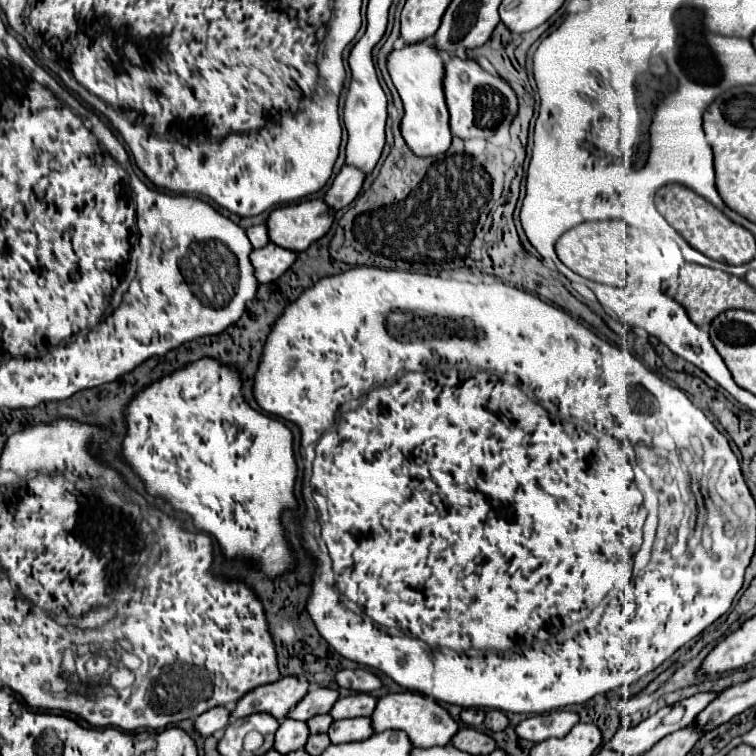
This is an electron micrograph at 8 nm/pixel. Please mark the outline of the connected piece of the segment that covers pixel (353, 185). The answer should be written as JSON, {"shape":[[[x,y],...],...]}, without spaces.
{"shape":[[[343,166],[341,172],[335,176],[333,184],[329,186],[329,190],[323,196],[323,202],[333,208],[333,210],[341,210],[347,208],[353,198],[359,194],[361,184],[363,184],[365,174],[353,166]]]}

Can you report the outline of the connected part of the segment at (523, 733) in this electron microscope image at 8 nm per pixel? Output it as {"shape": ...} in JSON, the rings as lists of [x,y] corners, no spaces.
{"shape":[[[555,710],[549,714],[537,714],[537,716],[531,716],[523,722],[519,722],[515,726],[515,734],[523,740],[543,742],[551,736],[563,738],[577,722],[579,722],[579,716],[575,712]]]}

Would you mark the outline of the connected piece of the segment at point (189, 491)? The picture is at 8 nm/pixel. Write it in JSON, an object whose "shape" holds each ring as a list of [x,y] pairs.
{"shape":[[[201,358],[147,386],[143,392],[137,392],[125,416],[127,434],[123,440],[123,458],[143,478],[149,494],[157,494],[169,500],[177,510],[193,516],[195,528],[213,534],[227,558],[255,558],[271,578],[295,568],[295,558],[279,522],[283,508],[295,508],[293,484],[297,464],[293,456],[293,436],[281,420],[253,410],[243,400],[237,370],[213,358]]]}

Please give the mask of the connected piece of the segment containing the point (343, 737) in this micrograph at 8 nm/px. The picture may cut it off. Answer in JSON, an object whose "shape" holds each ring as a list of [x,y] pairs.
{"shape":[[[351,718],[351,720],[337,720],[327,730],[331,744],[343,742],[361,742],[373,734],[369,718]]]}

